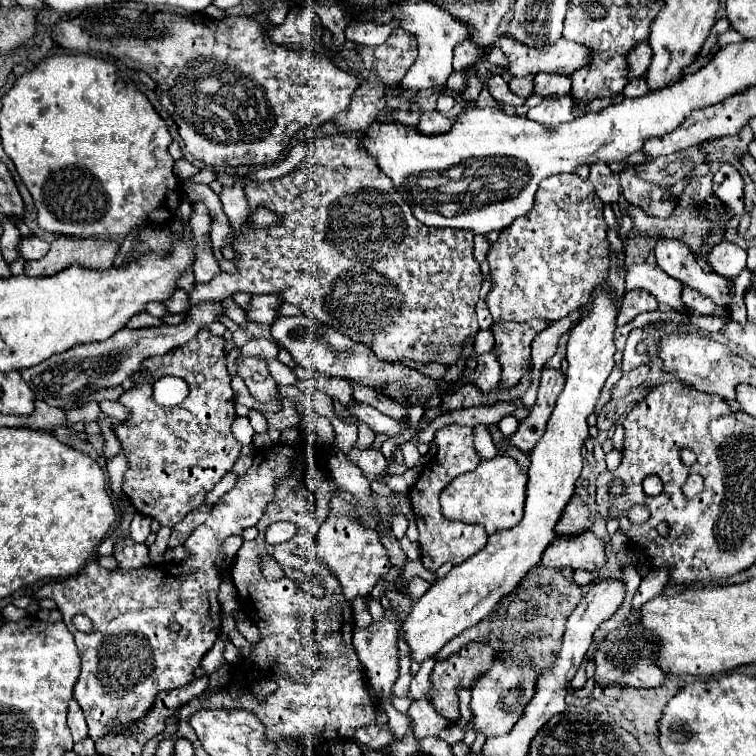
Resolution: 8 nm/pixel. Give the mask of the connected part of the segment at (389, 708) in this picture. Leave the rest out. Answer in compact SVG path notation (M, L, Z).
M386 698L386 700L382 702L382 708L384 708L386 714L388 714L388 724L390 724L392 732L396 734L394 742L396 742L396 740L402 740L402 738L406 736L408 728L410 728L410 720L408 720L408 716L406 716L406 714L400 714L398 710L394 710L390 698Z

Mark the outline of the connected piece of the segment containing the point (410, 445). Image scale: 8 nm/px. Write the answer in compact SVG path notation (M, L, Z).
M414 438L402 445L402 454L404 464L408 468L413 468L421 457L417 449L416 440L414 440Z

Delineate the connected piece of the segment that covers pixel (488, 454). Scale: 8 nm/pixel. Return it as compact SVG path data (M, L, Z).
M476 426L474 428L474 446L476 446L476 452L480 454L482 460L494 458L498 454L498 450L496 450L492 438L490 438L488 426Z

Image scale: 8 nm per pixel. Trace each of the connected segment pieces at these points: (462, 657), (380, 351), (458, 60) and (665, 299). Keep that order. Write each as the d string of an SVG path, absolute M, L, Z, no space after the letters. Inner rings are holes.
M470 642L468 646L460 648L456 654L440 660L432 672L434 694L432 704L438 714L446 716L448 720L458 720L458 696L456 686L464 684L470 688L476 676L486 672L492 664L494 648L480 642Z
M344 132L344 134L334 134L330 138L318 138L314 142L310 142L310 154L286 176L270 180L270 182L250 182L244 186L248 204L250 204L250 212L256 206L266 206L268 210L278 212L284 220L280 226L276 228L254 228L250 222L244 224L244 236L240 236L234 242L234 250L238 252L238 272L236 274L218 274L216 278L212 278L208 284L196 284L192 296L190 296L190 304L198 304L198 302L208 302L208 300L224 300L226 296L234 294L234 292L246 292L246 294L278 294L284 296L284 302L290 302L294 306L300 306L304 314L308 314L310 318L320 320L322 324L350 336L354 342L362 342L366 346L370 346L374 350L374 354L380 360L414 360L418 364L428 364L428 362L440 362L446 366L452 366L460 360L460 354L464 350L464 342L468 338L476 338L480 326L476 322L476 302L478 302L478 292L482 286L482 276L480 276L480 266L474 260L474 234L472 230L436 230L430 226L424 226L422 222L416 222L416 216L412 214L408 202L404 202L404 198L400 198L398 190L394 190L392 180L388 176L382 174L380 166L376 166L376 158L372 158L372 154L368 154L360 142L364 138L364 132ZM432 350L440 350L440 358L436 358L436 354L432 354Z
M468 40L460 42L454 48L454 70L464 70L466 66L478 62L480 56L482 56L482 52L476 46L472 46L472 42L468 42Z
M646 262L644 264L634 264L626 270L626 290L644 288L660 304L668 304L676 312L680 312L684 316L690 316L692 310L688 310L688 306L684 306L684 302L680 298L682 286L684 286L682 282L674 280L664 270L660 270L658 266L650 266Z

